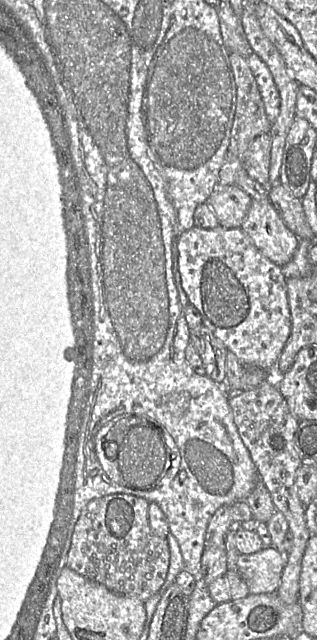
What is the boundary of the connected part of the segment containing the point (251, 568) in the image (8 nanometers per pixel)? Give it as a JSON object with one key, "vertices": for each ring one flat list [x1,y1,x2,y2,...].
{"vertices":[[272,547,253,554,239,554,237,558,238,572,250,594,277,592,285,565,285,553]]}

